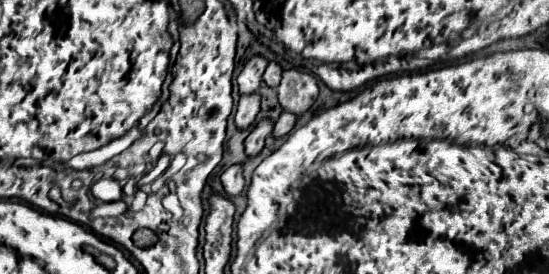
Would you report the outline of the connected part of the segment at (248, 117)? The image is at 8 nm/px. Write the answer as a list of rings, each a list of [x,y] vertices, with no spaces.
[[[240,94],[238,98],[238,110],[236,110],[236,126],[248,128],[256,120],[256,114],[260,110],[260,94]]]

